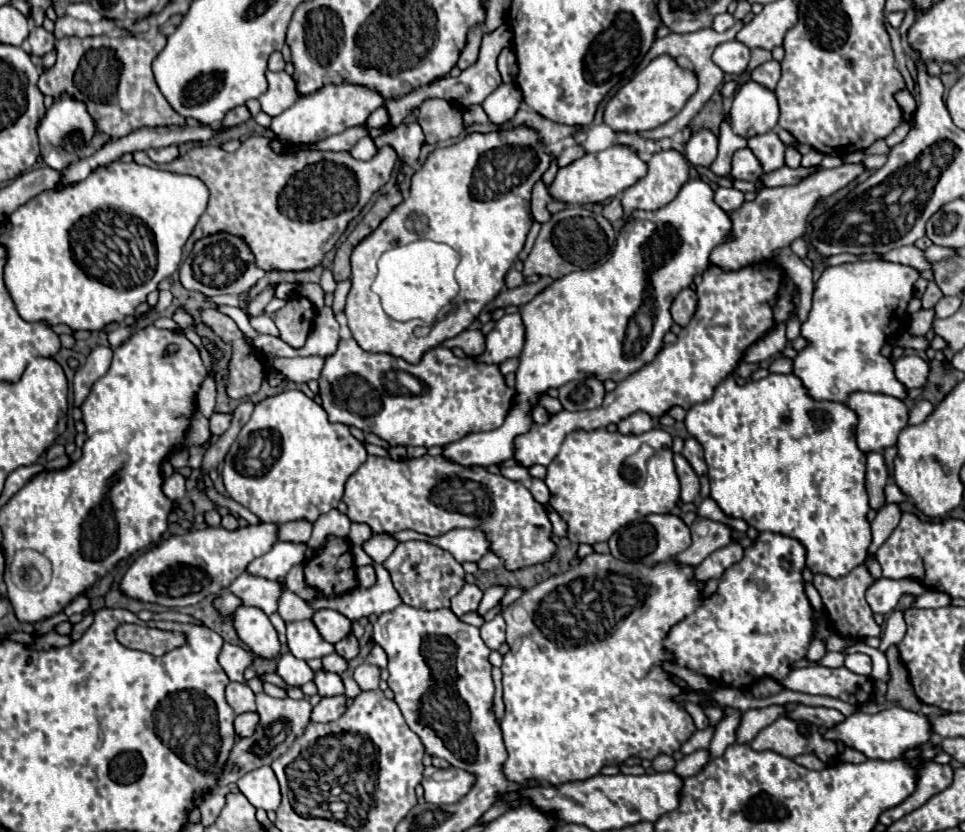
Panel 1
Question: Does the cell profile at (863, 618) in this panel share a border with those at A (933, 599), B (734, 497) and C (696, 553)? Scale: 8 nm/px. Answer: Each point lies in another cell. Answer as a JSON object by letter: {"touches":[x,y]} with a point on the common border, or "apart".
{"A":"apart","B":{"touches":[838,577]},"C":"apart"}

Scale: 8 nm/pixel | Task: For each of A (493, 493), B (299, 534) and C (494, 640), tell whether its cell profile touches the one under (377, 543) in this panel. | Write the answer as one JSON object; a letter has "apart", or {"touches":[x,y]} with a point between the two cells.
{"A":{"touches":[383,532]},"B":"apart","C":"apart"}

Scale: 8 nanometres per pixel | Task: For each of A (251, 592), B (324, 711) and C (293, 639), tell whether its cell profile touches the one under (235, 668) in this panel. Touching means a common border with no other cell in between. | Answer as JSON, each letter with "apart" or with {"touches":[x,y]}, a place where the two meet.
{"A":"apart","B":"apart","C":"apart"}

